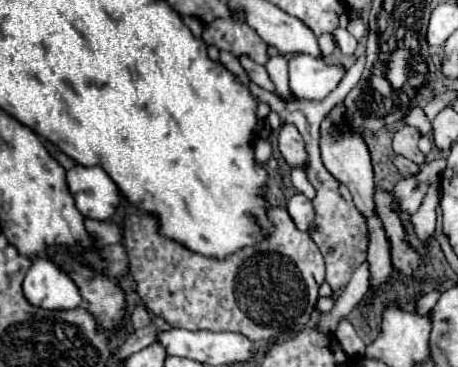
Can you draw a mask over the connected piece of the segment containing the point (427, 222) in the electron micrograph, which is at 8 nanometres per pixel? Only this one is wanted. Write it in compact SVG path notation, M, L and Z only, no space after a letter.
M424 197L422 207L410 219L412 225L414 225L414 229L416 229L416 235L422 241L428 241L428 237L434 235L434 227L436 227L436 207L438 205L440 205L440 197Z

